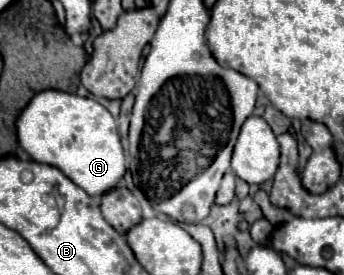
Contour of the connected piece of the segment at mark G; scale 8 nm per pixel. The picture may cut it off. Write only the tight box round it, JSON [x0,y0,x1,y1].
[16,90,126,196]

